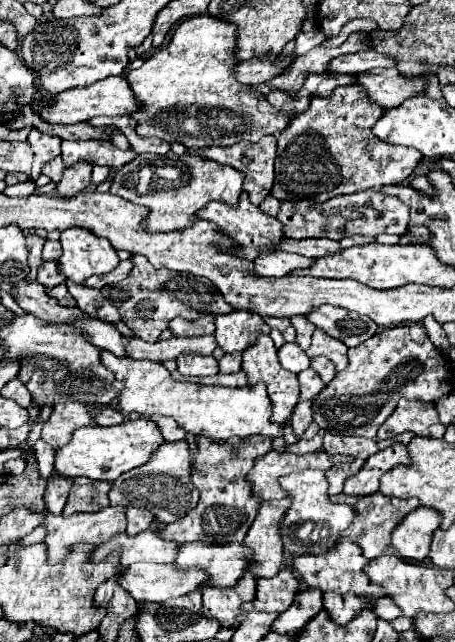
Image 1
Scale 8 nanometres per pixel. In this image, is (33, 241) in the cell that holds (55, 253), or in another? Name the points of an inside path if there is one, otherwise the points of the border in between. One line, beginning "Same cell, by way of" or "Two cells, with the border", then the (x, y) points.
Two cells, with the border (43, 261), (42, 250), (45, 246), (46, 240)

